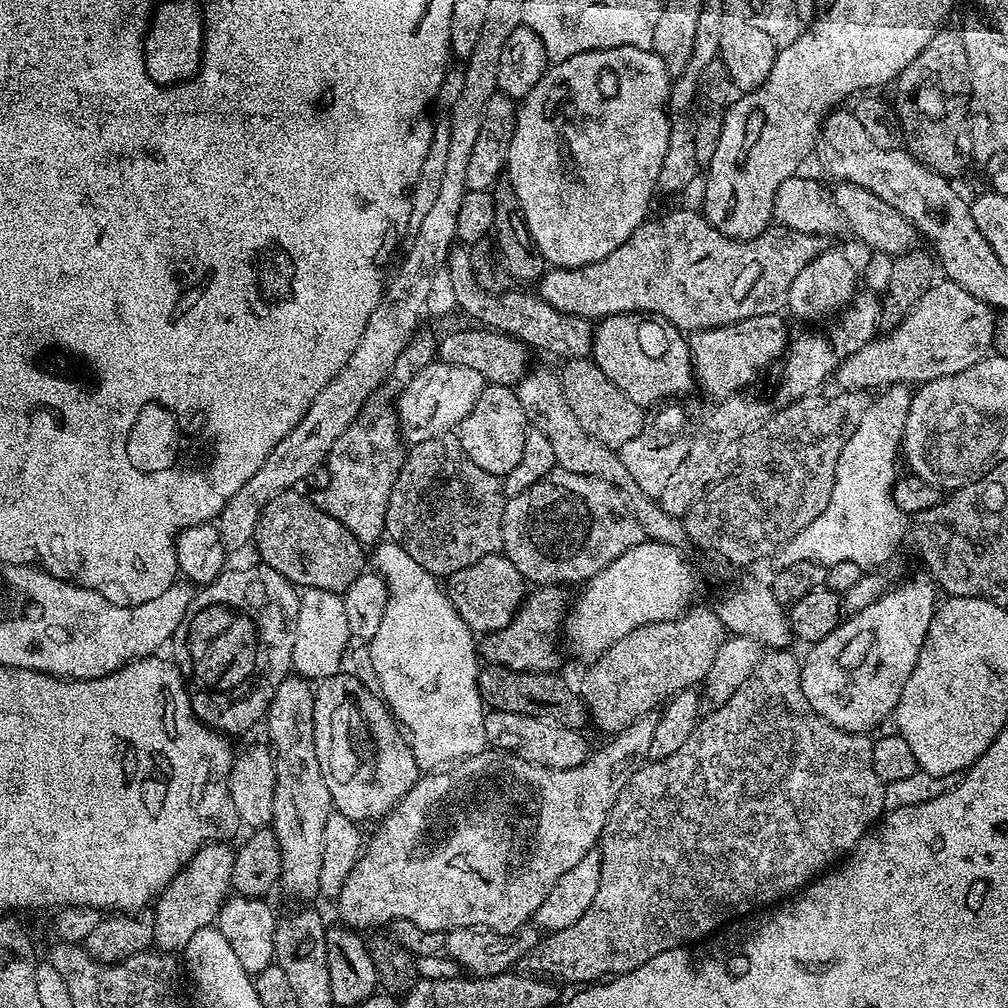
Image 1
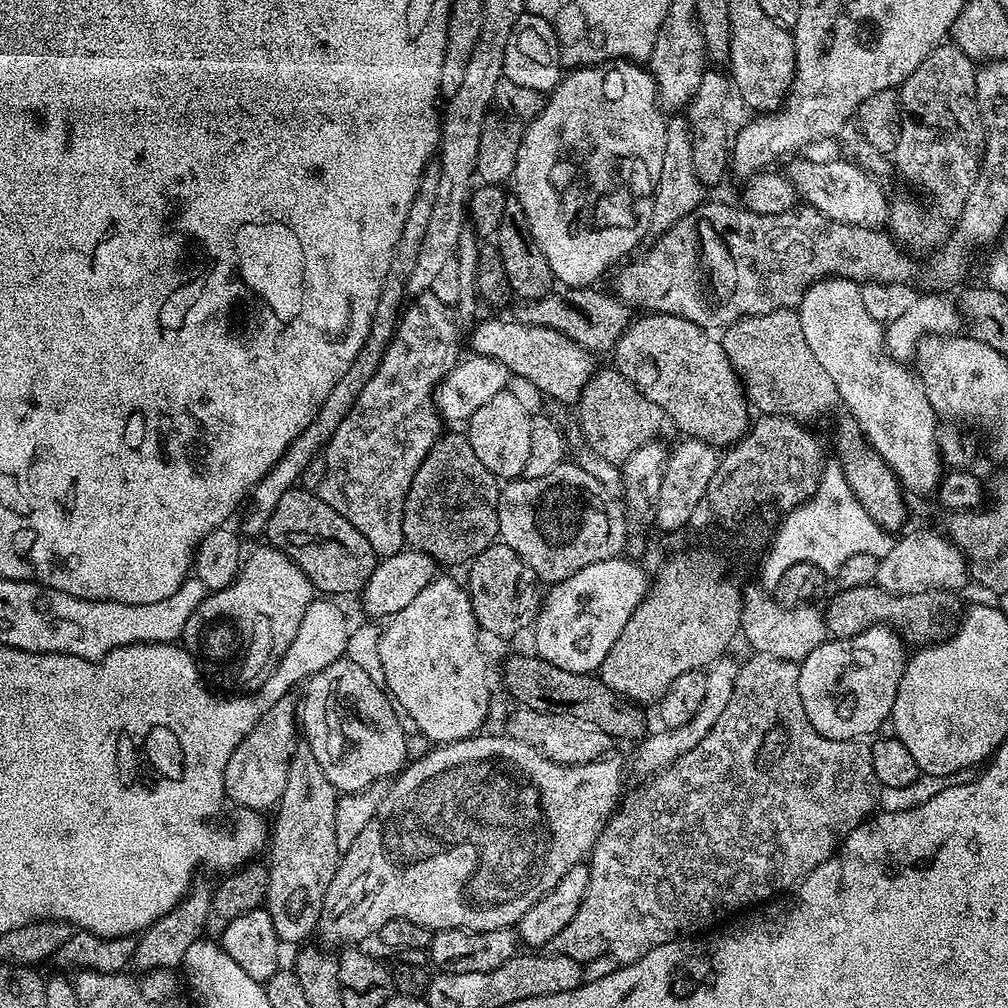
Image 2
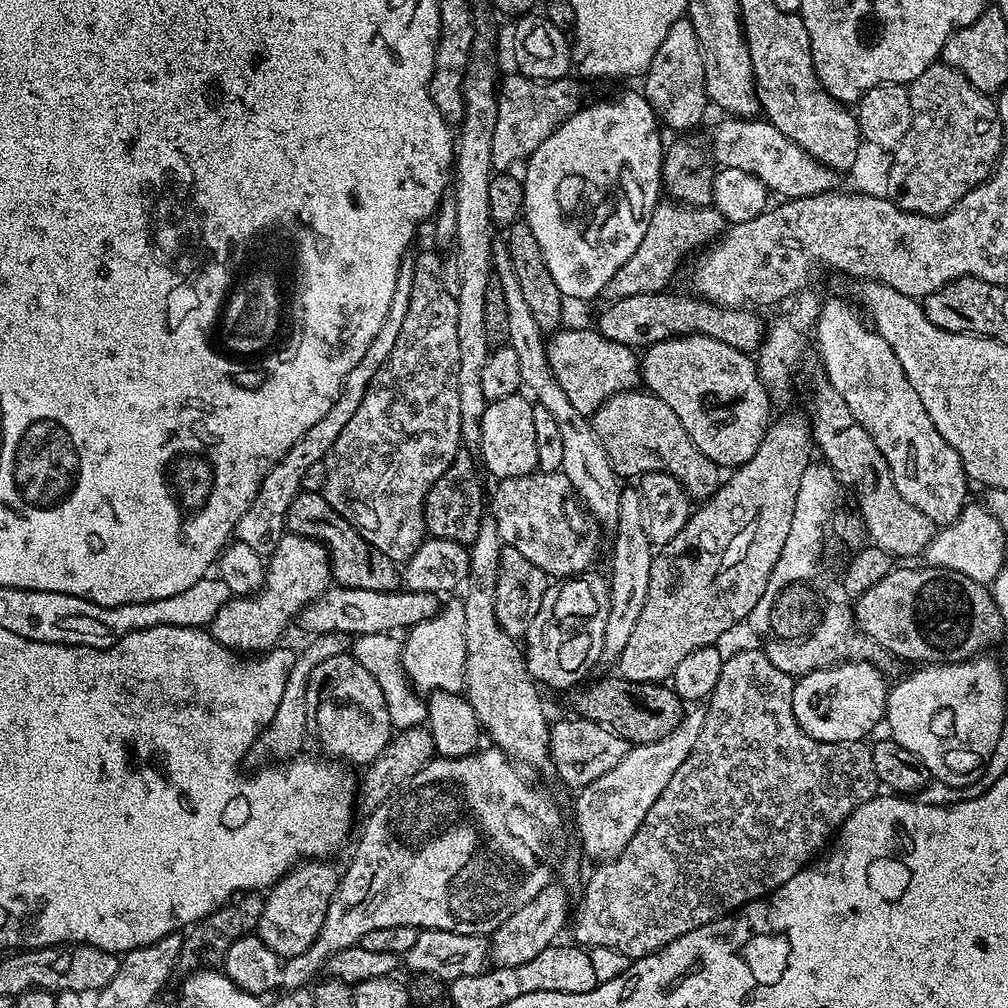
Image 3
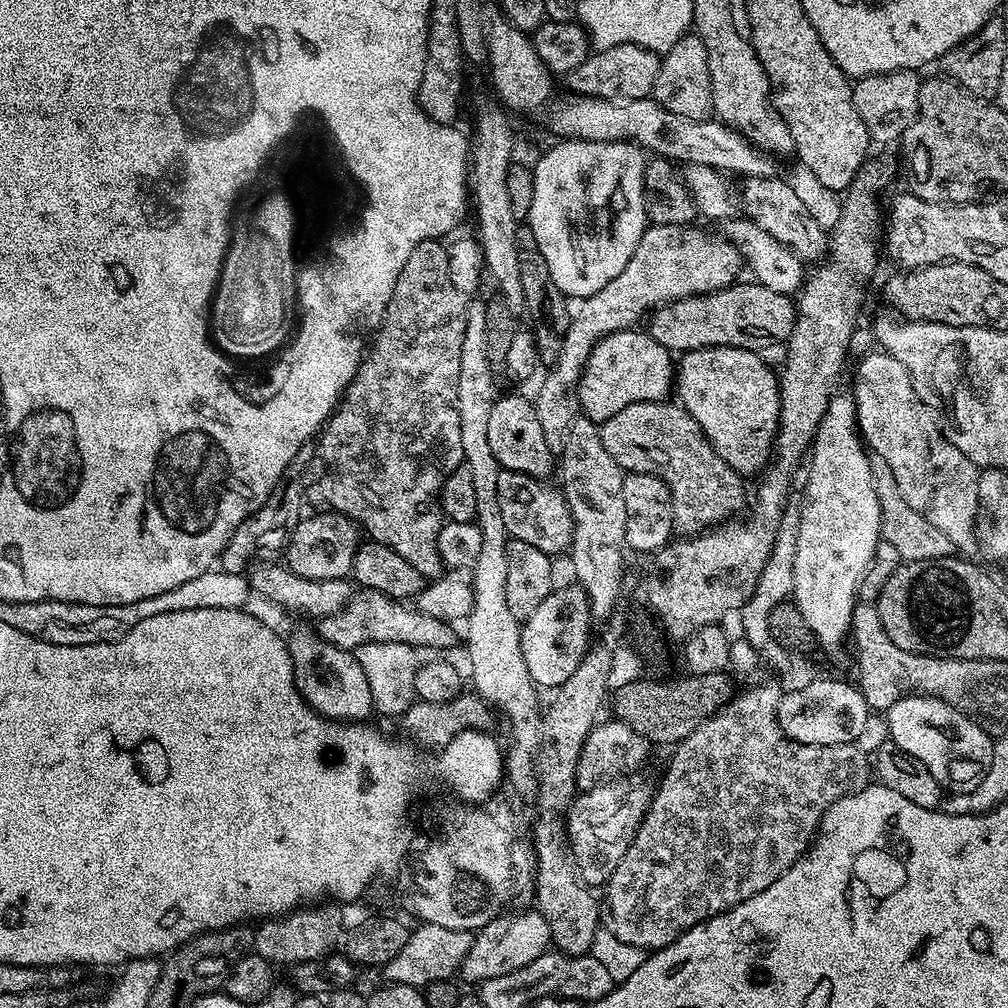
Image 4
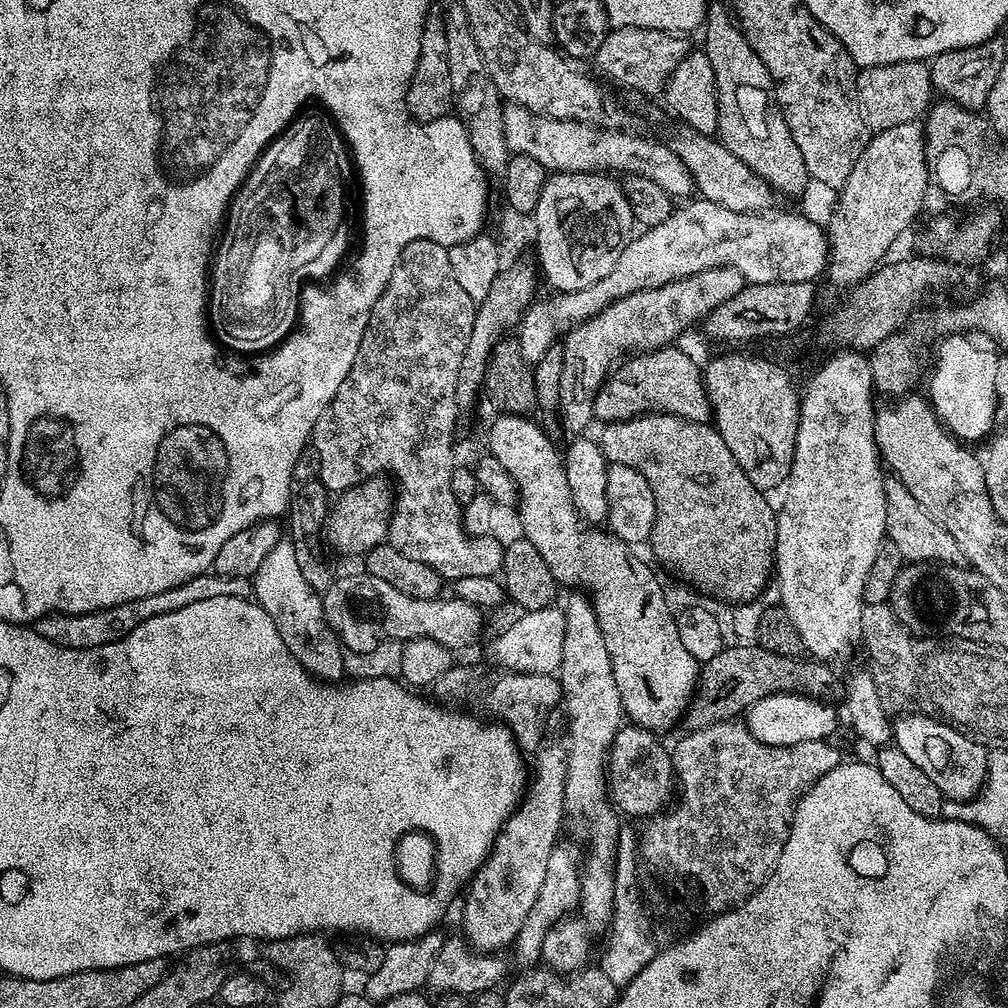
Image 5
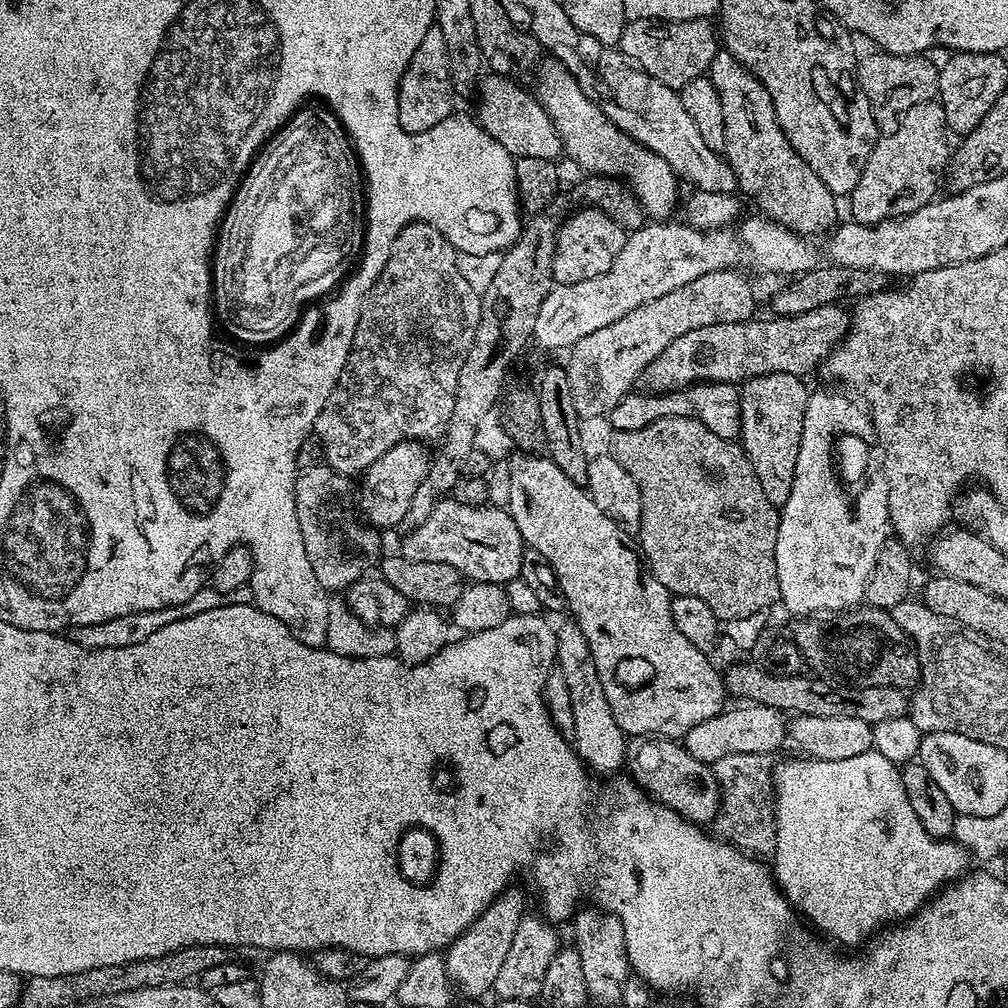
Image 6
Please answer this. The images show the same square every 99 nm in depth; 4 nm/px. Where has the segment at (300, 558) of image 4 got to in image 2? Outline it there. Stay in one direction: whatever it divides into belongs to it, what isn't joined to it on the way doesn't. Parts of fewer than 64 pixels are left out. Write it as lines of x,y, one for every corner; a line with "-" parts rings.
275,546
263,547
243,557
236,580
230,582
230,586
217,592
209,591
202,606
198,606
198,610
194,610
190,616
190,622
186,622
182,637
189,649
195,650
201,657
204,655
214,667
220,668
220,680
228,687
225,689
236,694
255,693
266,682
266,678
270,678
286,654
290,642
294,642
294,634
298,634
298,626
302,626
302,618
314,599
310,578
300,565

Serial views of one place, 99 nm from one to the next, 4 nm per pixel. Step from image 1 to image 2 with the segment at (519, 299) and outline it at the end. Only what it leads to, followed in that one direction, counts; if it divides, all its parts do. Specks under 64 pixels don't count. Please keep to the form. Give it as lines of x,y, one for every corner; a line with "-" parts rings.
592,286
554,290
549,296
543,296
540,300
527,301
523,305
524,309
518,313
518,319
522,324
546,326
550,330
558,330
566,334
566,338
578,342
578,346
582,346
587,352
611,353
616,347
618,338
622,338
622,334
627,330
634,312
624,301
616,299
615,295
606,296
602,292
595,292
596,290

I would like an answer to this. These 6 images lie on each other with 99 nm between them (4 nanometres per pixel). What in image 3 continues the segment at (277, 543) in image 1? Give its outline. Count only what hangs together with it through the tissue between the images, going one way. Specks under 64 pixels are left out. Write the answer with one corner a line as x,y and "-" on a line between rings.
301,490
294,502
290,502
286,528
289,533
319,540
328,549
328,559
332,562
332,579
339,587
383,592
394,592
401,587
402,572
397,561
386,558
386,554
374,547
354,527
351,520
335,512
323,494

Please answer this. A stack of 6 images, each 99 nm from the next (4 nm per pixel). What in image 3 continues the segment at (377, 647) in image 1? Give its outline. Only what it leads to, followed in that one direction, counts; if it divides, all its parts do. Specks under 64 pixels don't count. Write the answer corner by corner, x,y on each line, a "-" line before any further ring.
460,598
443,605
439,612
426,622
407,629
404,646
404,669
413,688
424,694
433,692
457,692
465,687
466,679
466,614

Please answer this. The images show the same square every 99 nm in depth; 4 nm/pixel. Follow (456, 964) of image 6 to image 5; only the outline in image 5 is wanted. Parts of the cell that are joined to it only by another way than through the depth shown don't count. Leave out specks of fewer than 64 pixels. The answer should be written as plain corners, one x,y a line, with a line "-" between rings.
544,746
535,753
534,759
536,759
536,777
531,777
530,787
526,792
526,799
513,811
509,816
508,821
504,824
499,835
496,836
496,845
492,848
491,855
484,861
484,865
480,868
480,871
472,877
470,883
467,885
466,893
468,897
464,900
464,932
467,943
471,947
489,954
500,954
505,950
503,948
511,949
516,943
516,935
518,930
522,930
522,922
526,922
527,916
530,915
530,909
534,907
534,902
538,902
538,890
542,890
542,882
546,882
546,862
550,862
550,854
552,848
561,839
562,833
560,833
560,823
565,823
566,813
564,811
564,791
566,790
566,782
564,781
568,777
568,753
563,747
560,748
548,748

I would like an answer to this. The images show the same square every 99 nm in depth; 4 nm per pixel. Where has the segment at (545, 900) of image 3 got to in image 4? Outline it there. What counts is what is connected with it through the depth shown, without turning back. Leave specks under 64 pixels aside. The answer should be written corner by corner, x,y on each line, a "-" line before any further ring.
539,910
520,912
517,916
499,914
475,933
466,958
460,963
459,979
469,980
469,985
479,986
483,980
502,978
502,974
514,974
522,966
530,966
534,958
549,951
552,944
550,926

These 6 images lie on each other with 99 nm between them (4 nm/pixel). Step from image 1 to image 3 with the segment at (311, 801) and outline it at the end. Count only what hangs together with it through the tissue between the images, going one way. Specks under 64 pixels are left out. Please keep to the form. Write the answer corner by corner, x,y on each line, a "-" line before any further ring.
316,858
301,862
286,873
280,881
267,889
264,896
262,918
258,922
255,935
260,936
262,942
266,942
266,946
270,946
270,950
274,950
274,954
278,954
281,958
297,956
305,952
318,938
318,934
322,930
322,924
326,922
328,904
332,901
332,895
336,893
338,887
338,868
336,872
335,866
328,863
332,862
321,862

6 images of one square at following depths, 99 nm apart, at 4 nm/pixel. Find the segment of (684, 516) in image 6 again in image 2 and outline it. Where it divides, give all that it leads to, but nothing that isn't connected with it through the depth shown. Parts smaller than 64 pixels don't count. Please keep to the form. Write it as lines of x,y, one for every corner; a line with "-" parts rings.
615,367
597,370
586,382
580,395
580,432
586,443
592,447
592,456
606,458
606,462
617,466
623,465
634,450
657,439
666,425
664,412
640,393
634,385

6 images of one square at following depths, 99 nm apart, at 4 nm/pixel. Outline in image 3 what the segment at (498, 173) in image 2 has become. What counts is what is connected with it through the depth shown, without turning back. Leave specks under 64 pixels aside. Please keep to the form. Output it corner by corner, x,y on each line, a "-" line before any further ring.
513,74
499,81
496,94
498,118
494,121
494,146
492,167
496,170
512,170
516,160
527,161
540,143
566,118
582,107
579,79
532,80
528,76

